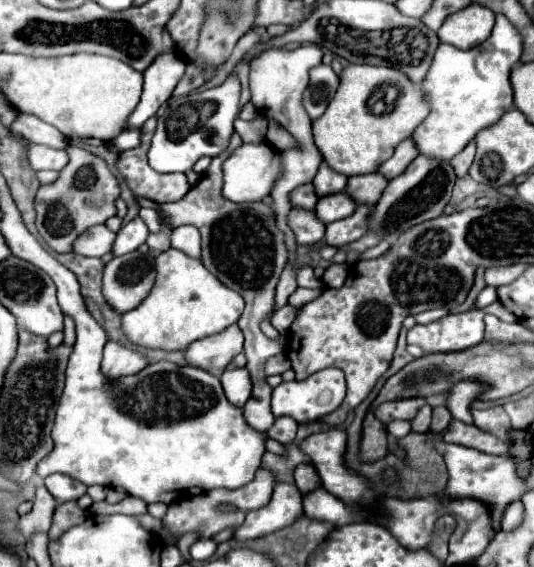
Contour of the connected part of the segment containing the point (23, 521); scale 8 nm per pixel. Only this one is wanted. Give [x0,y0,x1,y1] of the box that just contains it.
[20,485,56,539]

